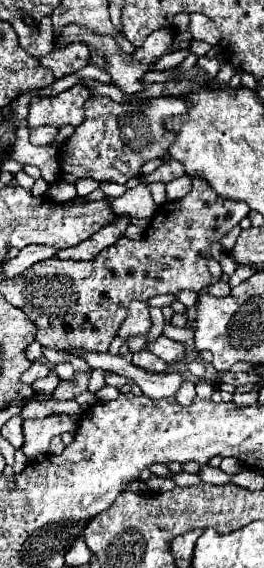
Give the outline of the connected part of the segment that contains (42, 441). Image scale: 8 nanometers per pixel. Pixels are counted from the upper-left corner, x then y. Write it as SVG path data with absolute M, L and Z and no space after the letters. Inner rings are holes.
M81 413L79 415L49 415L43 419L25 419L23 423L25 443L21 447L23 453L33 461L41 459L49 451L51 437L67 433L67 431L75 431L79 417Z

